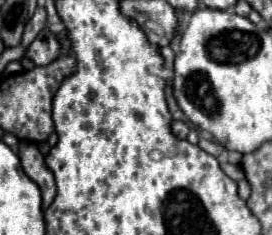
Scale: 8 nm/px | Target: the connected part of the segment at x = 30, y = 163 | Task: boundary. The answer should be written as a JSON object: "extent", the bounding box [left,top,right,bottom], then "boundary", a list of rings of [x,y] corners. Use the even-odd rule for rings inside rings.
{"extent":[19,141,55,209],"boundary":[[[19,141],[19,159],[25,175],[41,187],[43,209],[47,209],[55,197],[55,181],[53,181],[53,173],[45,167],[45,157],[39,153],[35,143]]]}

